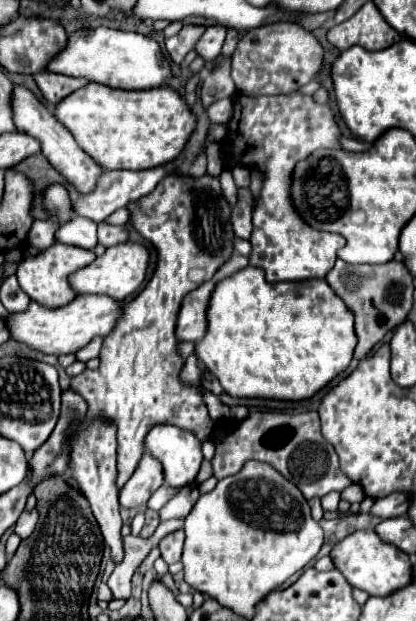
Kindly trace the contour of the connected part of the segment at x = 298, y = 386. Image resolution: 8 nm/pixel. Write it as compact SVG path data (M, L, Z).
M245 267L233 277L217 283L207 309L207 319L207 335L197 343L195 355L209 373L219 379L227 395L241 399L311 399L349 367L357 345L353 311L341 301L341 297L337 297L325 279L269 283L265 281L265 273L257 267Z

